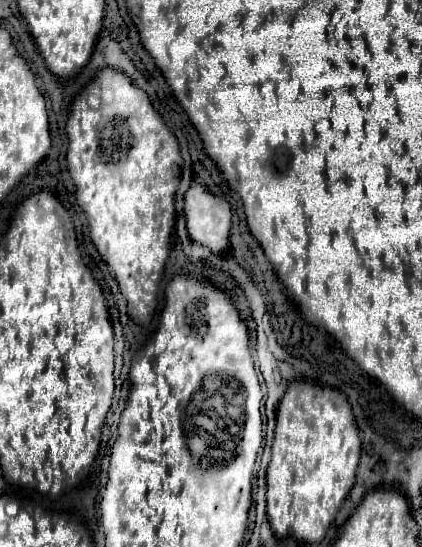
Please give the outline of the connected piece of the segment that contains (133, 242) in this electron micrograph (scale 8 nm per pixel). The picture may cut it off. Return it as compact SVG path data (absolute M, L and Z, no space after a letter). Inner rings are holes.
M110 67L100 69L96 79L88 83L72 103L66 133L70 139L66 155L68 171L76 185L76 201L88 219L92 243L118 281L118 287L128 301L130 319L148 325L158 305L158 285L168 261L170 237L176 223L174 195L184 167L178 139L152 109L148 95L124 73Z

